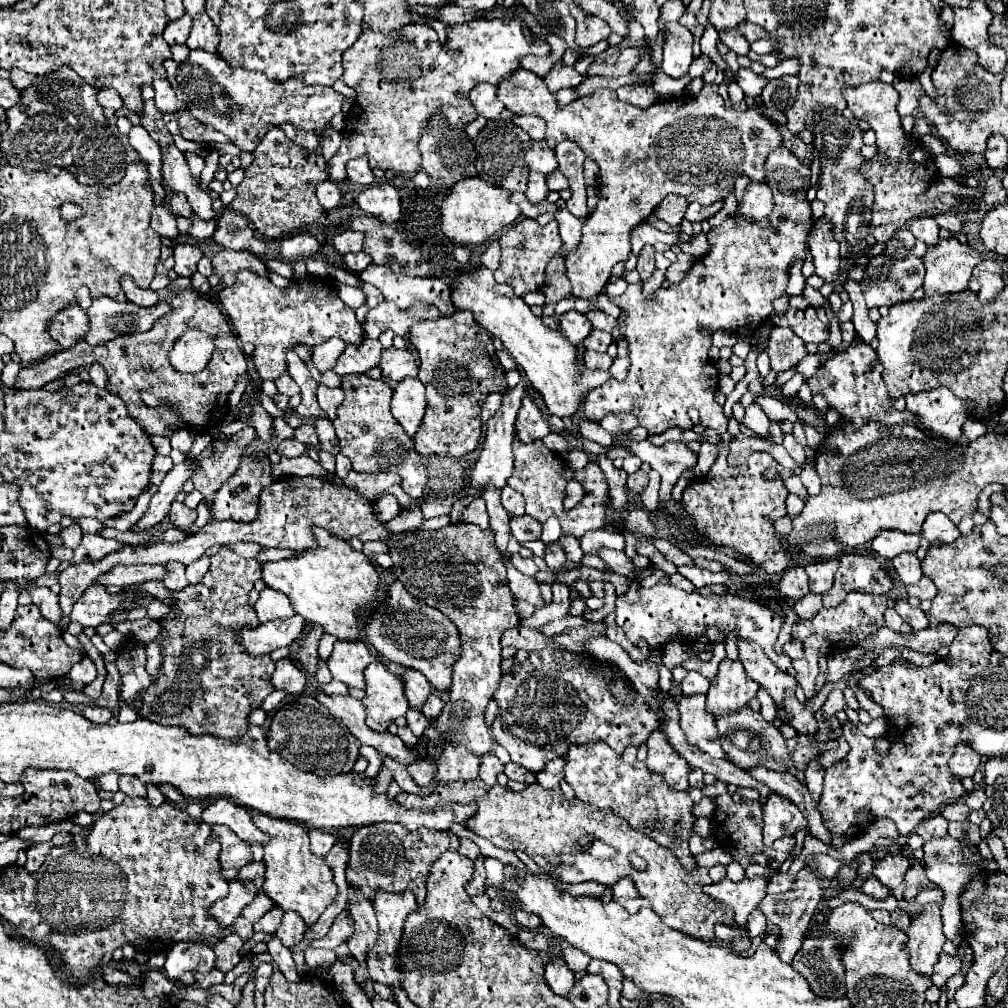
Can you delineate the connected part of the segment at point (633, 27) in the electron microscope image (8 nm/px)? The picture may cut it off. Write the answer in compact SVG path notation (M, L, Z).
M630 19L630 23L628 23L628 35L624 37L624 41L626 41L626 43L636 43L636 41L640 41L640 39L644 39L644 29L640 27L638 21Z

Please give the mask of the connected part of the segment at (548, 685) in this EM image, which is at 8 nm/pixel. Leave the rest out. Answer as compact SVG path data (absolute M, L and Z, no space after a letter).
M554 649L530 653L530 657L524 663L514 665L506 675L502 675L500 687L494 693L496 701L500 703L500 709L498 709L498 717L492 723L492 735L496 743L500 743L510 753L514 763L538 773L544 769L548 761L564 757L570 745L592 743L592 741L604 741L618 755L622 755L622 751L628 745L638 747L640 743L648 739L648 735L654 729L658 729L658 715L644 705L644 699L640 695L636 695L632 709L622 709L622 705L618 705L614 697L610 695L608 681L602 675L588 673L590 671L588 663L564 669L554 663L552 655L554 655Z

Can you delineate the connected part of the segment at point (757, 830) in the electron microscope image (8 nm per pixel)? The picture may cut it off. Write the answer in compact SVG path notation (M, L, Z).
M724 793L724 795L716 797L716 803L718 803L718 809L716 809L716 813L712 817L712 825L710 825L712 837L724 851L728 851L734 857L734 861L738 861L744 869L752 863L760 863L770 869L778 869L786 861L788 853L794 847L794 837L784 837L784 839L776 841L772 847L766 847L762 843L762 807L758 801L742 799L740 803L734 803L732 795Z

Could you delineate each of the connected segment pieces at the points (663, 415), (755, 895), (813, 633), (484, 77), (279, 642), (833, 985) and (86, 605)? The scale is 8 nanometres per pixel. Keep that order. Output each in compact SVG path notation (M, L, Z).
M786 147L772 151L764 167L766 183L774 193L774 209L766 219L750 222L738 215L726 219L722 225L710 229L710 253L704 259L698 259L680 283L674 283L668 289L656 289L650 301L642 297L642 283L628 285L626 293L614 299L614 303L628 313L624 337L628 341L632 363L624 381L610 379L606 381L606 385L600 385L586 395L584 413L588 419L602 419L606 413L632 413L638 419L638 425L646 427L652 435L662 433L670 427L692 429L688 409L696 407L700 413L700 423L704 427L716 429L718 435L726 433L728 419L724 417L722 407L714 401L714 391L718 389L718 371L708 359L710 333L716 329L726 329L736 335L750 335L766 317L774 313L772 301L786 293L788 269L792 259L806 257L806 237L812 227L810 203L806 201L806 189L810 187L810 167L800 163Z
M744 877L740 883L724 879L722 883L704 885L704 891L706 895L714 897L716 901L724 903L734 911L734 921L738 927L746 927L746 917L766 895L766 883L768 883L766 877L758 879Z
M848 593L848 597L838 607L820 609L816 617L810 621L798 621L792 627L792 639L800 641L804 645L804 657L792 661L796 669L796 681L804 689L806 699L812 699L816 695L816 677L820 673L818 659L820 655L832 655L844 645L856 645L858 641L866 639L868 635L874 635L876 629L884 623L884 609L888 603L888 595L868 595L868 593Z
M518 17L474 19L462 25L450 25L444 43L438 39L436 31L430 29L428 25L410 25L410 27L406 25L406 35L400 35L398 39L386 39L384 35L374 33L368 25L364 25L360 39L344 53L342 81L356 91L356 101L352 111L346 115L346 129L350 129L352 133L348 131L344 135L340 148L330 159L332 163L330 177L334 181L347 179L346 164L352 160L352 157L358 155L366 155L370 167L392 169L402 173L418 171L420 153L416 143L430 115L442 113L454 129L462 129L466 123L470 123L478 116L474 105L470 105L468 99L468 93L472 87L476 87L476 83L500 85L506 77L510 77L510 73L520 69L520 59L524 55L548 55L548 51L550 45L540 37L526 41L522 21Z
M300 615L290 619L274 619L258 627L242 627L238 633L238 645L246 649L246 655L268 655L278 647L288 647L302 637L306 621Z
M828 935L808 937L792 959L794 969L810 981L818 997L844 997L844 967L836 947L838 943Z
M90 585L86 593L74 603L72 613L68 615L70 621L78 621L84 627L98 627L110 619L110 615L118 611L128 611L134 605L136 597L132 595L110 595L104 585Z

